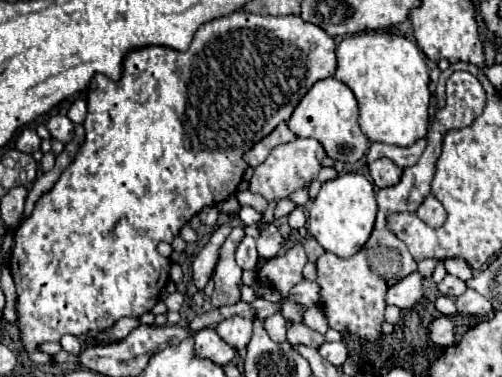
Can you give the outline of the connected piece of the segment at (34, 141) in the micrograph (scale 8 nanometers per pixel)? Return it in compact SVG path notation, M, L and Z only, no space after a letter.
M24 129L22 133L20 133L20 137L16 139L16 149L18 151L22 151L22 153L34 153L34 151L38 151L40 149L40 137L36 135L36 131L32 131L32 129Z

